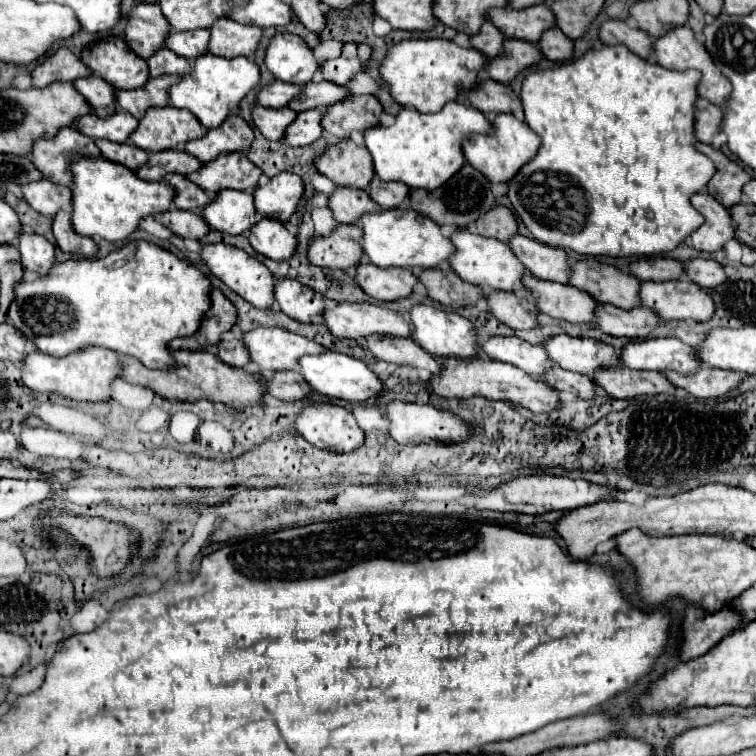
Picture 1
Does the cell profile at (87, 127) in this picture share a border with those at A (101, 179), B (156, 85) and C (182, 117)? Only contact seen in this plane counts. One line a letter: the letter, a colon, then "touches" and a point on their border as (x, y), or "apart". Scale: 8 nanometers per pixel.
A: apart
B: touches (128, 113)
C: touches (133, 130)

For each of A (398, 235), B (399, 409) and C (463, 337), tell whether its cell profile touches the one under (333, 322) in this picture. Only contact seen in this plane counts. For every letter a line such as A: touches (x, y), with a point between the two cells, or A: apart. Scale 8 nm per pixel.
A: apart
B: apart
C: touches (410, 325)

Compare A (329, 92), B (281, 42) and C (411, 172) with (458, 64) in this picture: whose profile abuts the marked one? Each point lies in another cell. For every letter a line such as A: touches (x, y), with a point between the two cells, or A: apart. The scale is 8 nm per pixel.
A: apart
B: apart
C: touches (430, 112)

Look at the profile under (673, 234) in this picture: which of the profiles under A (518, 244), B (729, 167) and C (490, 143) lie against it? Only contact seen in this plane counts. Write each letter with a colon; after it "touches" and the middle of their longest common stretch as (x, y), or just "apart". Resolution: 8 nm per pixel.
A: touches (547, 244)
B: touches (709, 159)
C: touches (535, 152)

